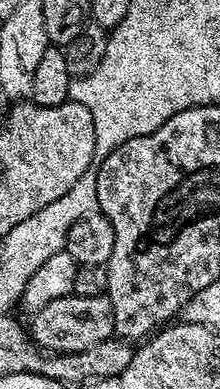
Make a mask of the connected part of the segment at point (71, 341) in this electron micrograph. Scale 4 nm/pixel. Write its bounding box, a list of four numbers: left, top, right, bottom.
[31,293,116,354]

